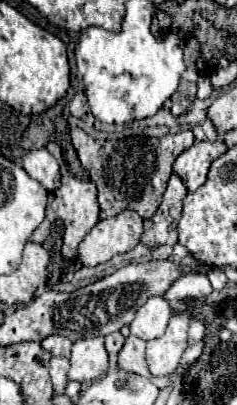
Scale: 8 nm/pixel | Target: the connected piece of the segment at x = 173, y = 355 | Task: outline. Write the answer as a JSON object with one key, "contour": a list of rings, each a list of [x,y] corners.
{"contour":[[[173,314],[163,338],[147,342],[147,366],[153,376],[167,376],[175,372],[183,352],[189,348],[189,326],[193,318],[187,314]]]}

